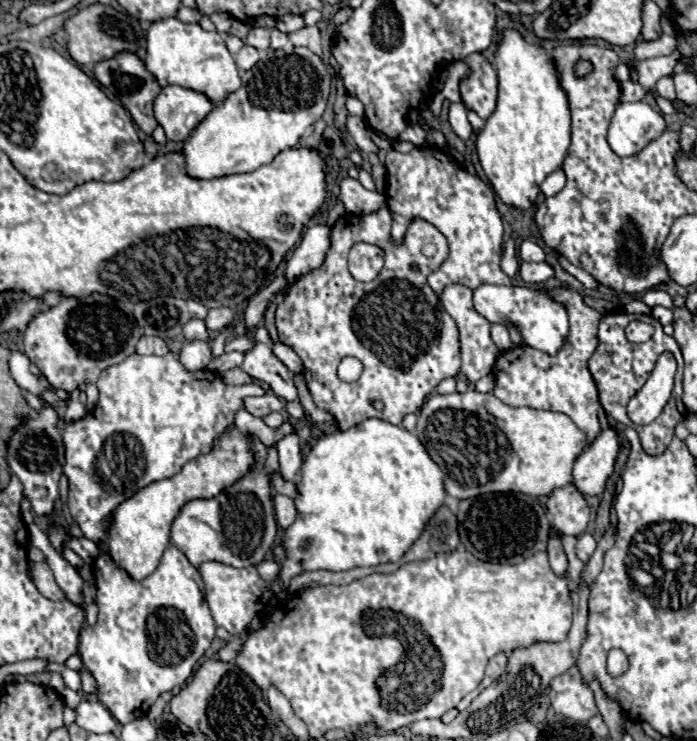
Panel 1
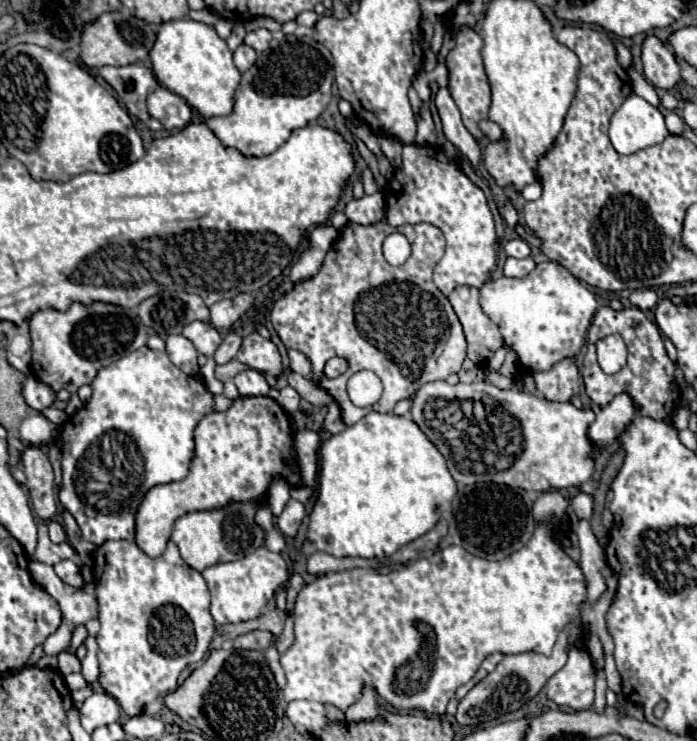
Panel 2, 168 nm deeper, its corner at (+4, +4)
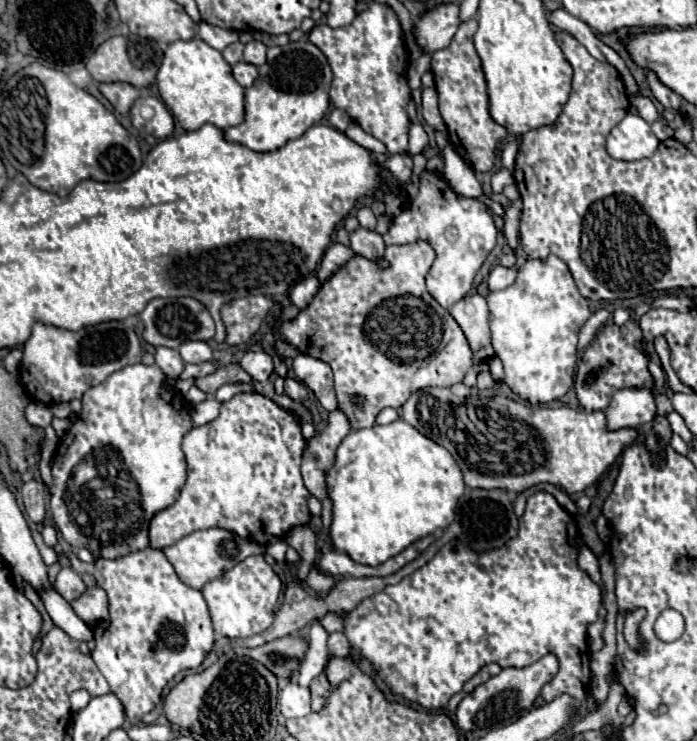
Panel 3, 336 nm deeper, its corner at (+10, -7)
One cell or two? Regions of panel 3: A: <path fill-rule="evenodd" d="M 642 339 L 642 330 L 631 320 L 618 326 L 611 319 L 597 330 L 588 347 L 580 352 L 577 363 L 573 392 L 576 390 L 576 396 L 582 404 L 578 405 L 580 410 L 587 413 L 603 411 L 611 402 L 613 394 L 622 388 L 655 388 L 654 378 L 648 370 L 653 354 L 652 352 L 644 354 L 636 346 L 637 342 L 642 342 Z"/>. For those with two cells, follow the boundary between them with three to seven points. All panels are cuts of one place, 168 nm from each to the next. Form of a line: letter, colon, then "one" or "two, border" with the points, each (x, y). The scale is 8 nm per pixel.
A: one

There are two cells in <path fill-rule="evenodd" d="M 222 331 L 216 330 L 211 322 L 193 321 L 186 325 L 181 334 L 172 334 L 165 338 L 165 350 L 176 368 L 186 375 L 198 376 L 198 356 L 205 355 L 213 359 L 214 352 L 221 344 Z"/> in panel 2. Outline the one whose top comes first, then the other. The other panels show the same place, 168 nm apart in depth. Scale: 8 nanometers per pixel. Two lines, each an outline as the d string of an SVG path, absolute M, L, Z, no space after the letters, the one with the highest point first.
M193 321L184 327L181 334L189 339L197 353L205 355L207 360L213 359L214 352L223 340L222 331L216 330L211 322Z
M172 334L165 338L165 350L168 358L176 368L180 368L186 375L198 376L198 356L194 345L182 334Z

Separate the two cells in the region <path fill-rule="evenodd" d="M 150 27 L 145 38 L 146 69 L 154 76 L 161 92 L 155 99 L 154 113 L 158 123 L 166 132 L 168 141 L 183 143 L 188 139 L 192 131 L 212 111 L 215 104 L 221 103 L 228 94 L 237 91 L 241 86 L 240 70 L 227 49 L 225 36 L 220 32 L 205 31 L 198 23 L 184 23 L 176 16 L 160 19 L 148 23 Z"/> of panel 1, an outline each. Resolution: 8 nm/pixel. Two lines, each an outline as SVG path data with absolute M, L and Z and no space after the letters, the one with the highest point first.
M176 16L148 23L145 38L146 69L160 88L185 87L204 93L214 104L221 103L228 94L241 86L240 70L227 49L225 36L220 32L205 31L198 23L184 23Z
M172 85L161 88L155 99L154 113L168 141L181 144L214 106L204 93Z

